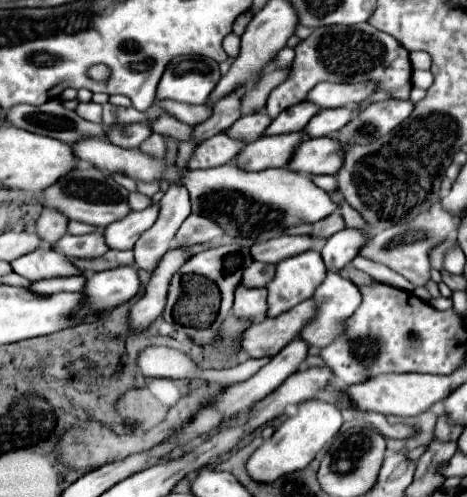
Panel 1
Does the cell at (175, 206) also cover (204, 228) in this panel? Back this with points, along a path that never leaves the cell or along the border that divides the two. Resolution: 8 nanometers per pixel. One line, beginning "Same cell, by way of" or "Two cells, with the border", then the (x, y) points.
Two cells, with the border (173, 248), (172, 243), (176, 233), (185, 221), (185, 218), (192, 213)

